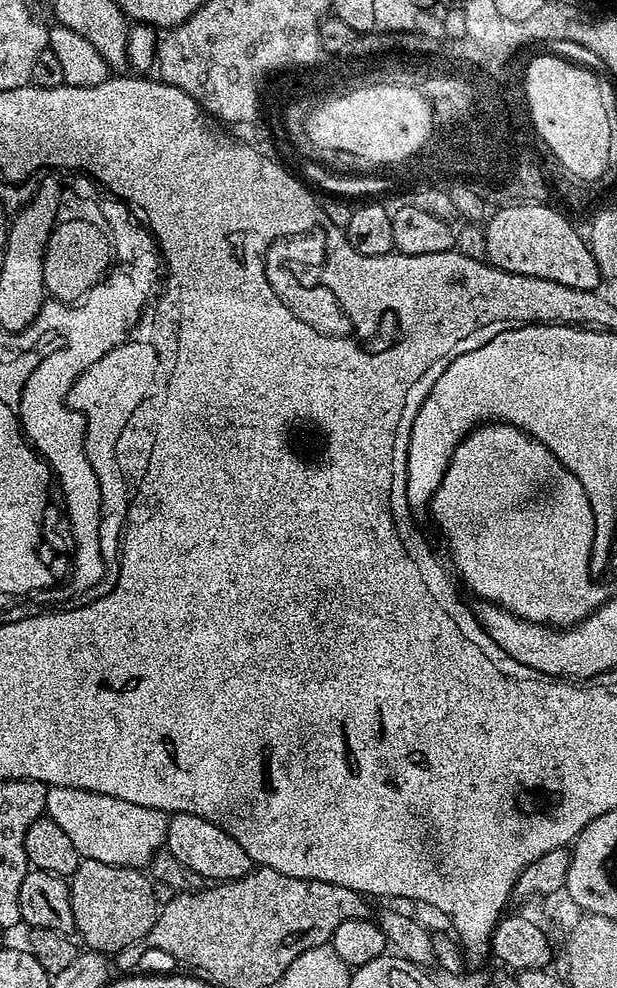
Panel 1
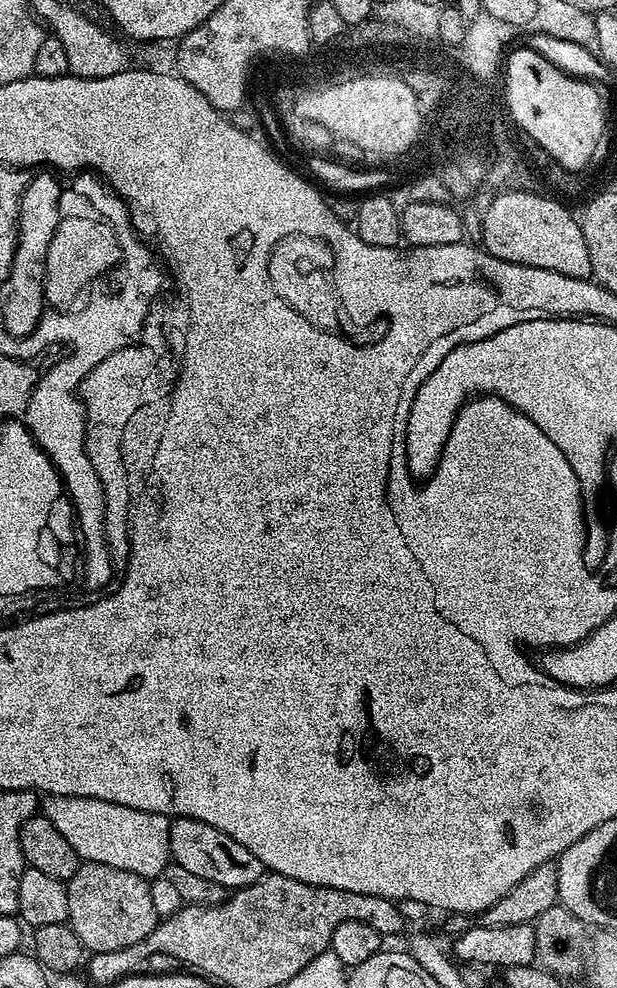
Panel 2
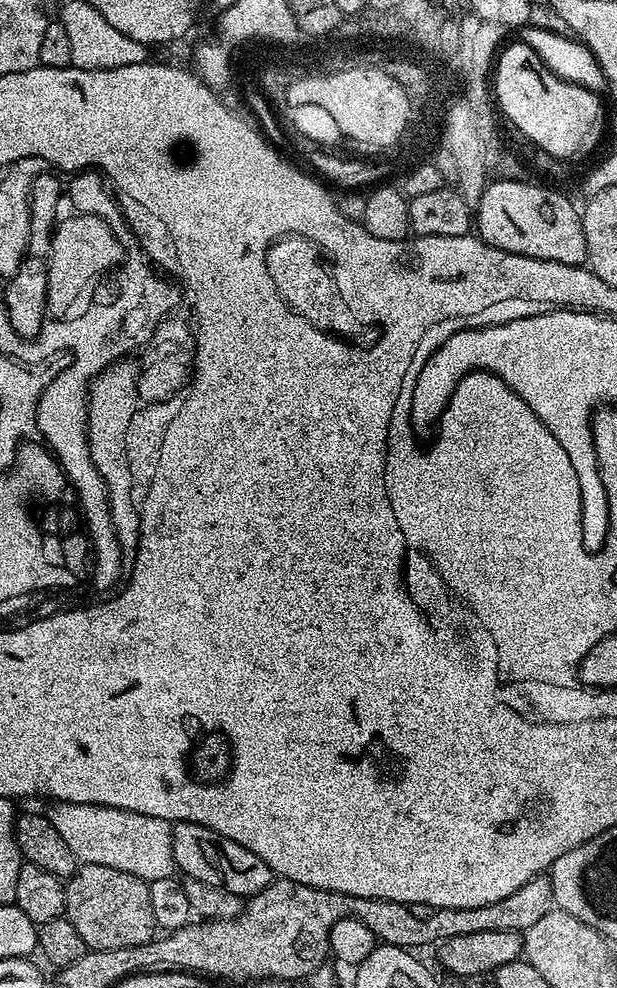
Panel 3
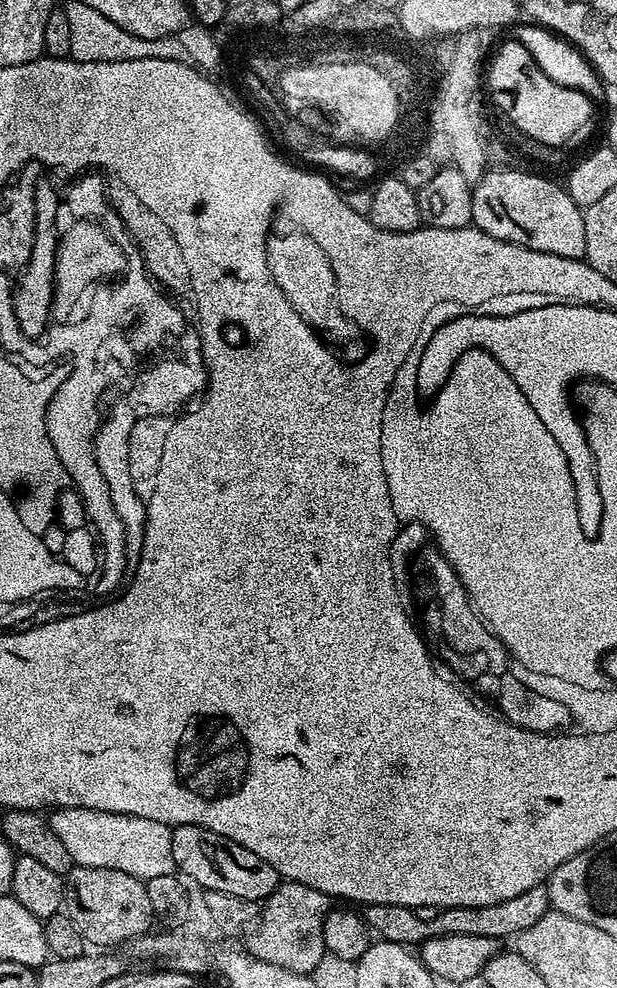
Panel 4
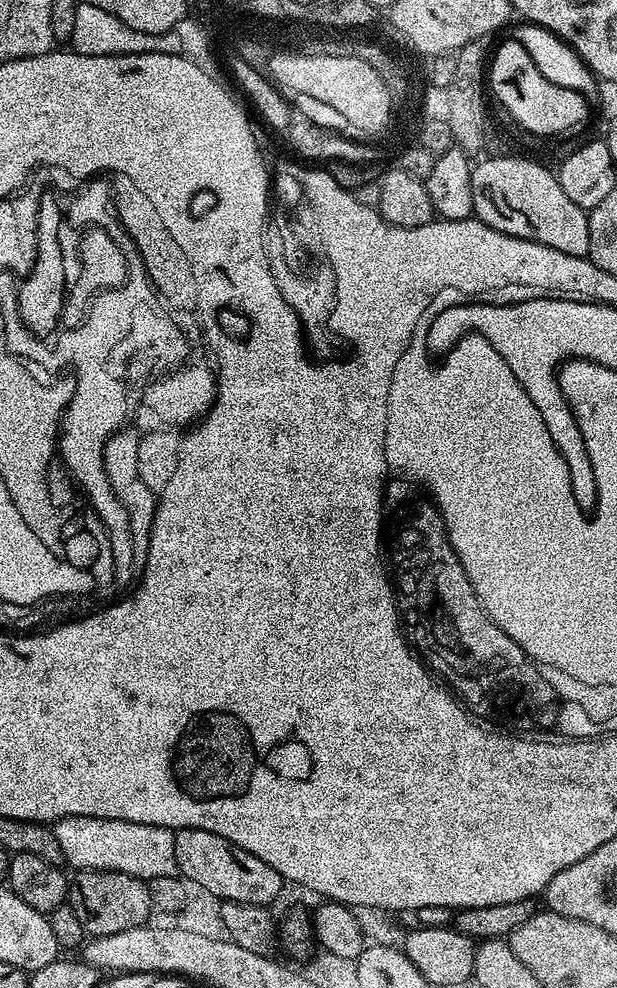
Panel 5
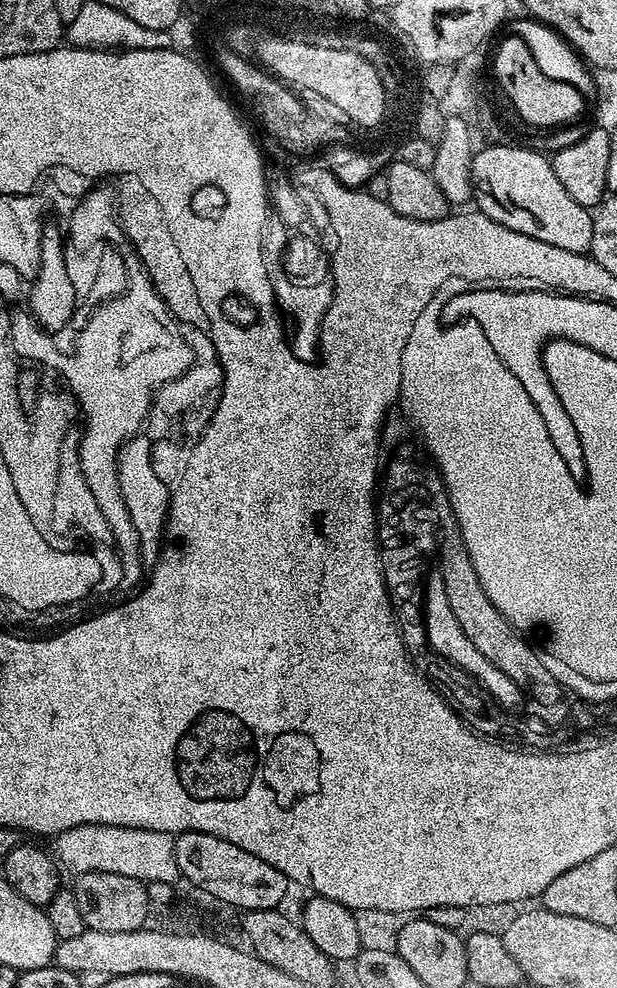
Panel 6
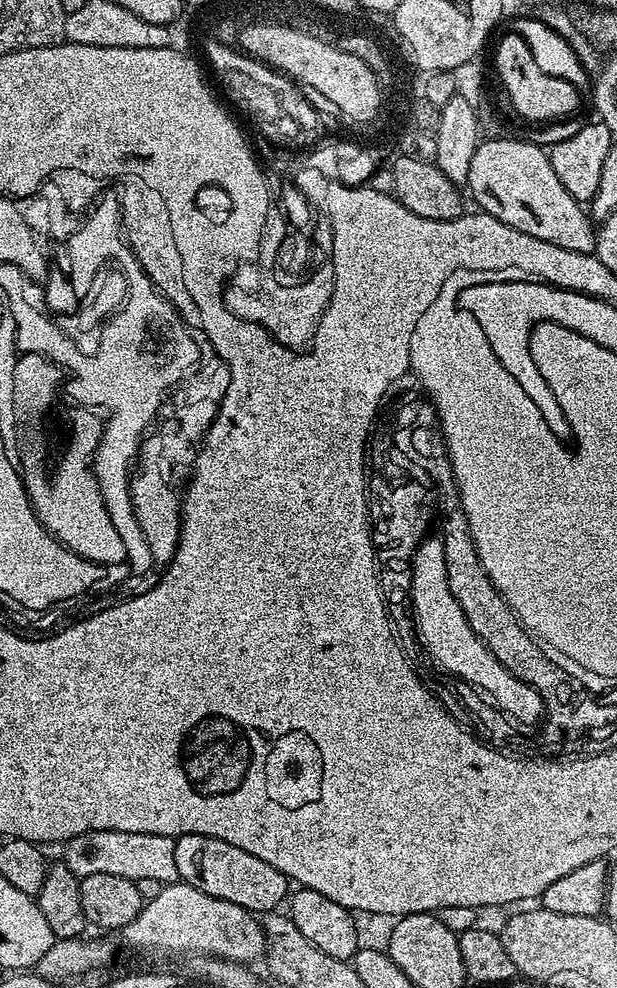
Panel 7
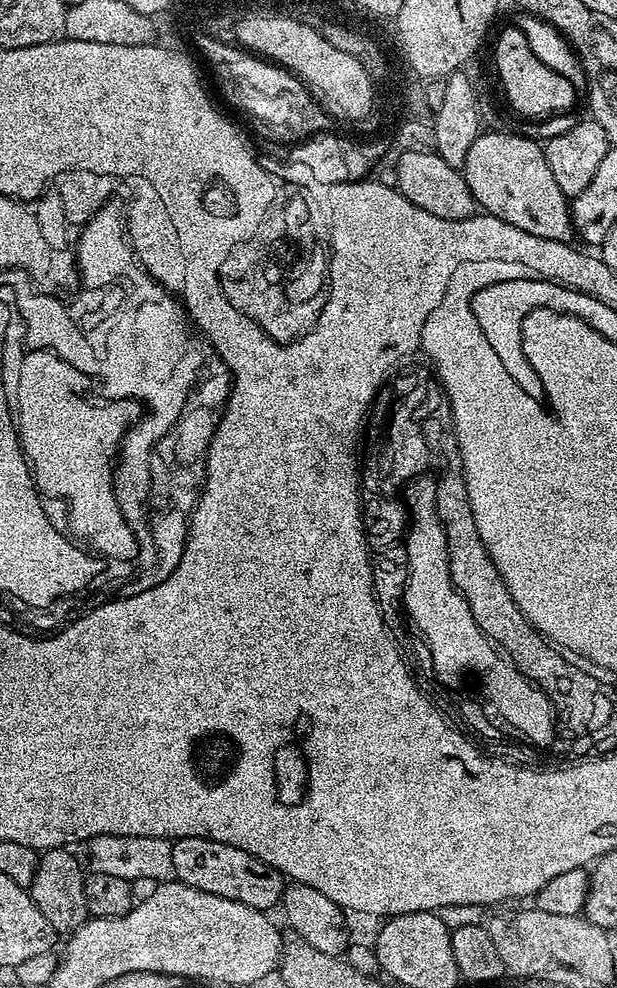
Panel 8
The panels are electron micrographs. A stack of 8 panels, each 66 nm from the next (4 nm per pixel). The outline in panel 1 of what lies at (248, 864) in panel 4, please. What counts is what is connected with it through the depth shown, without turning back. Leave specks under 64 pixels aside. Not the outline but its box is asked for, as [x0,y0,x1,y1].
[166,812,254,882]

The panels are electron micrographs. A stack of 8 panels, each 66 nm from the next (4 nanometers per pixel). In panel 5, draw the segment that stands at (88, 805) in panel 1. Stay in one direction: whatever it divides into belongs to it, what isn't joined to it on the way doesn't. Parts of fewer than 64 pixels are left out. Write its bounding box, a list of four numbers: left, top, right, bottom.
[51,816,178,881]

